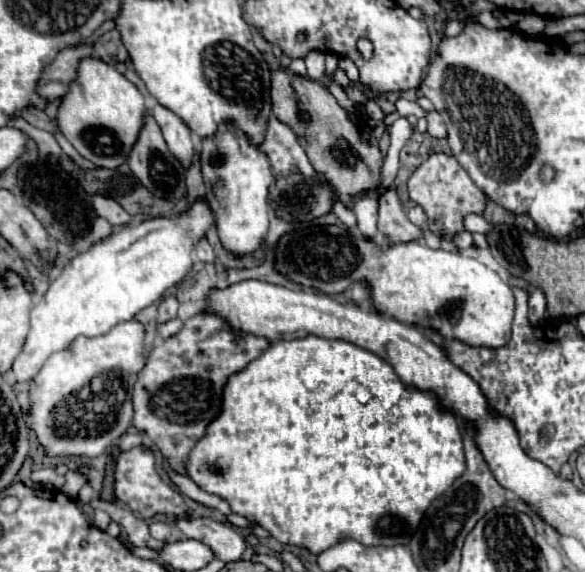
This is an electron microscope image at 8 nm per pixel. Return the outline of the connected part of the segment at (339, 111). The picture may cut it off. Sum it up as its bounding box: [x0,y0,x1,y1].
[270,68,382,206]

